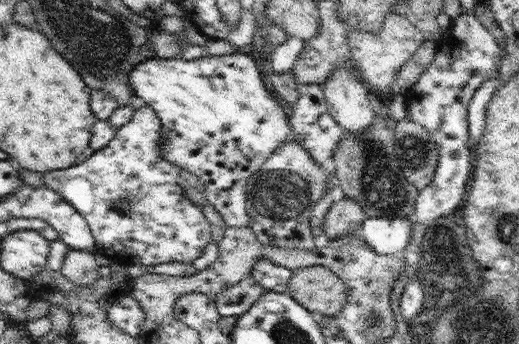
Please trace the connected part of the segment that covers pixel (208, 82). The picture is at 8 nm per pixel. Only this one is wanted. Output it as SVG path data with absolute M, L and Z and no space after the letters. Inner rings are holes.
M233 54L233 55L222 55L222 56L203 56L195 59L177 59L177 58L161 58L155 57L140 62L135 66L129 73L129 82L135 91L137 101L139 104L147 104L153 108L156 116L161 121L161 136L160 148L161 156L178 166L180 169L191 171L199 182L205 185L205 194L209 204L212 204L223 217L226 227L249 227L251 224L251 217L247 215L246 209L246 184L247 179L257 172L263 163L271 158L271 155L277 150L284 142L288 140L295 140L296 136L292 131L292 126L283 108L278 103L277 96L269 90L269 86L266 84L265 77L261 74L261 66L247 54Z

